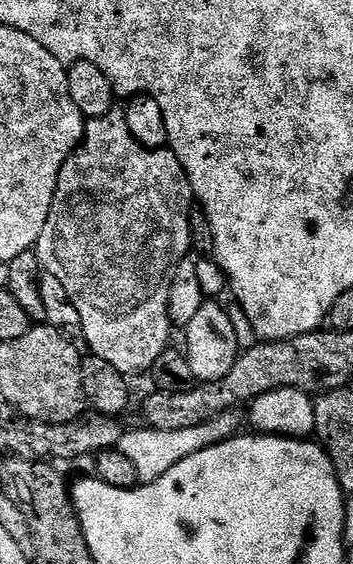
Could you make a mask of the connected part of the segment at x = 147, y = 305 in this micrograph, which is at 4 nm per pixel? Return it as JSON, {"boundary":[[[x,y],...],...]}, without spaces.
{"boundary":[[[113,108],[106,116],[98,116],[85,121],[84,139],[80,141],[79,148],[66,160],[66,164],[62,168],[58,188],[54,192],[54,204],[50,208],[50,216],[46,216],[46,228],[42,228],[42,236],[38,236],[34,249],[43,273],[58,276],[58,281],[66,287],[66,296],[70,296],[74,308],[78,308],[80,334],[85,342],[83,345],[85,347],[88,345],[87,349],[91,353],[114,364],[114,368],[118,368],[118,372],[122,372],[126,376],[147,375],[151,371],[154,360],[158,360],[158,356],[162,356],[162,352],[169,349],[168,337],[174,333],[172,318],[168,314],[170,286],[178,264],[182,259],[189,257],[192,250],[190,214],[193,207],[192,185],[178,156],[174,156],[174,152],[167,148],[151,150],[138,144],[138,140],[134,140],[134,132],[130,132],[130,124],[126,124],[123,109]]]}

